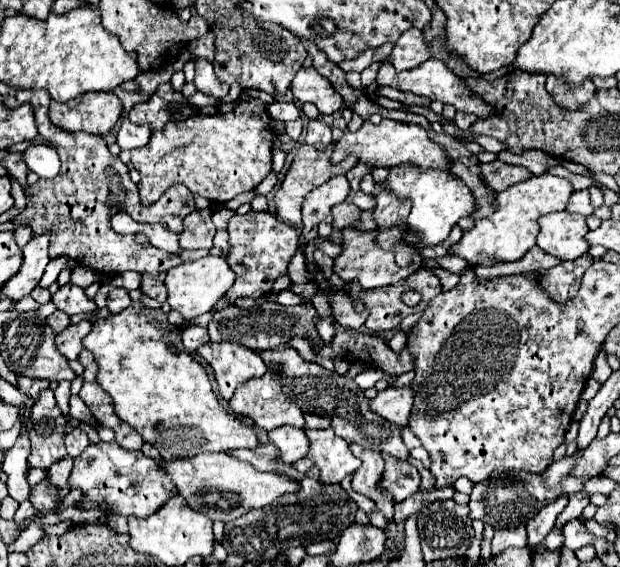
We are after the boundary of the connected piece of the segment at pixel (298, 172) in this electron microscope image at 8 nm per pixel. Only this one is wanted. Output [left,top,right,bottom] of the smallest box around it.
[274,142,338,226]

